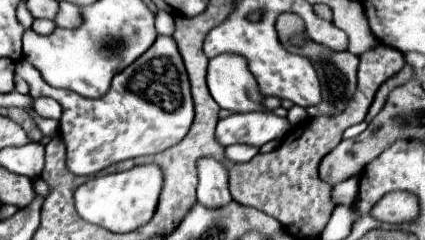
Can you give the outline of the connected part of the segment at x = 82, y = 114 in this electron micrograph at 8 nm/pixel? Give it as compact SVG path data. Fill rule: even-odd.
M160 35L144 55L140 55L128 69L124 69L122 73L118 73L112 79L110 91L100 99L88 99L74 91L68 91L68 89L50 87L40 77L40 71L22 59L16 63L16 75L20 75L30 85L32 97L40 97L40 95L52 97L62 105L60 135L62 135L62 139L66 143L66 151L68 151L66 165L74 175L96 175L114 163L134 159L140 155L156 155L156 153L176 145L180 139L184 139L192 125L192 119L194 119L194 105L192 105L192 95L190 95L188 73L184 69L184 61L182 61L172 37Z

